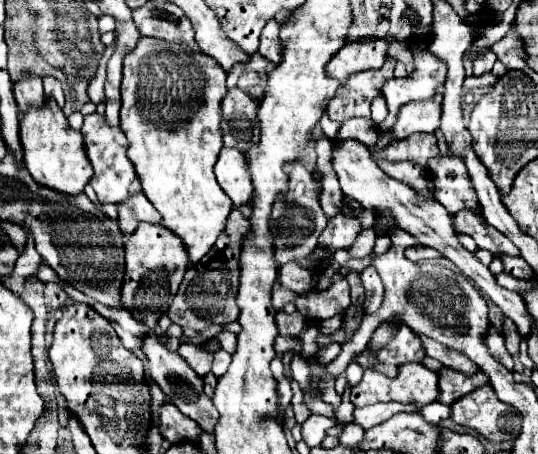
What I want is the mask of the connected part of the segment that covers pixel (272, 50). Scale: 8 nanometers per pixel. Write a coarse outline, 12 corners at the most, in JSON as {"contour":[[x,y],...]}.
{"contour":[[271,21],[261,33],[259,55],[281,63],[279,23]]}

